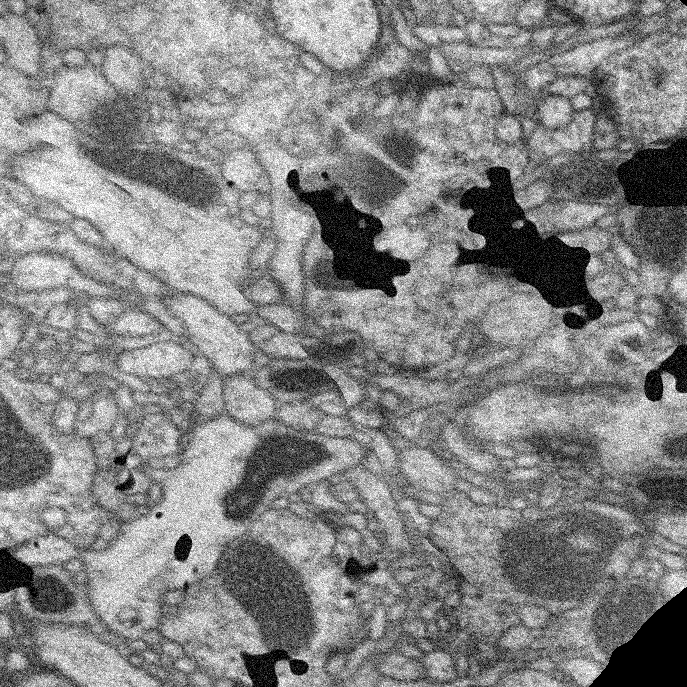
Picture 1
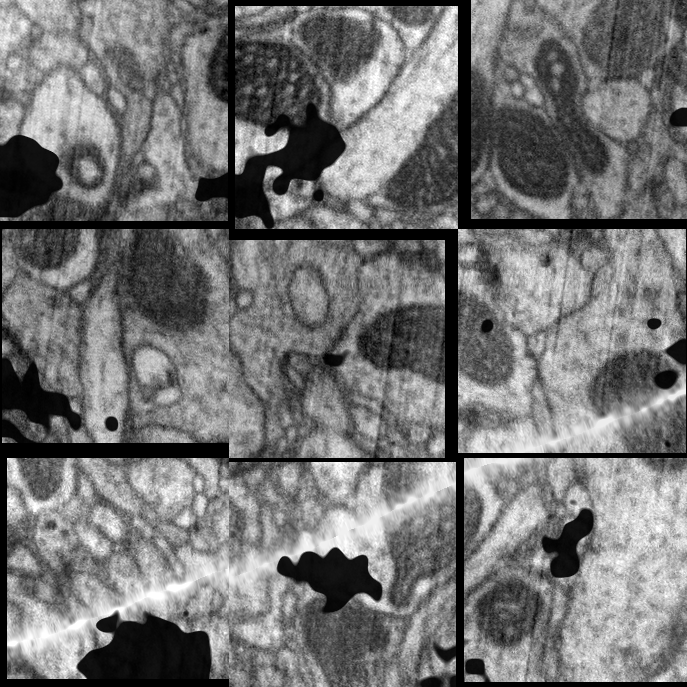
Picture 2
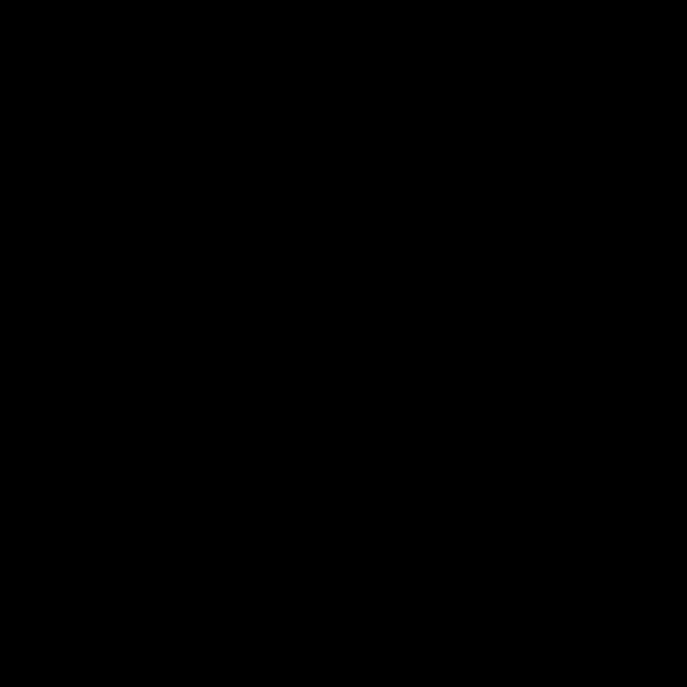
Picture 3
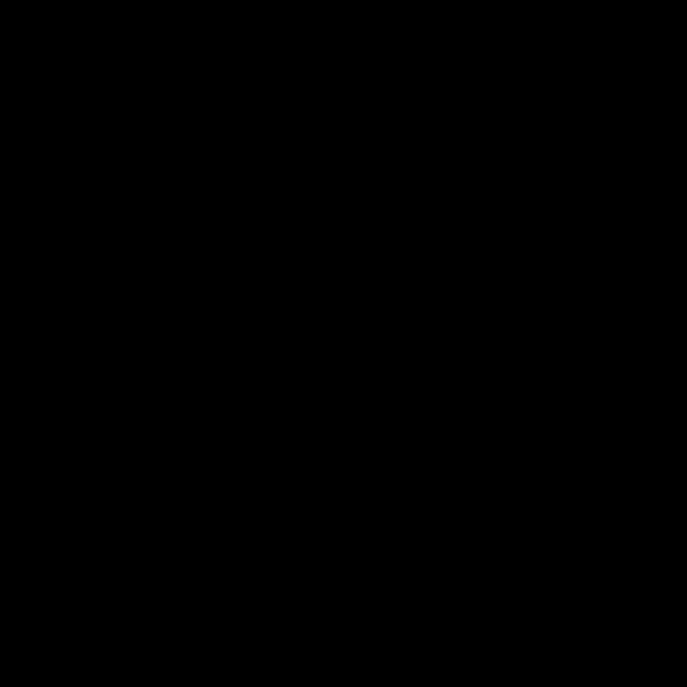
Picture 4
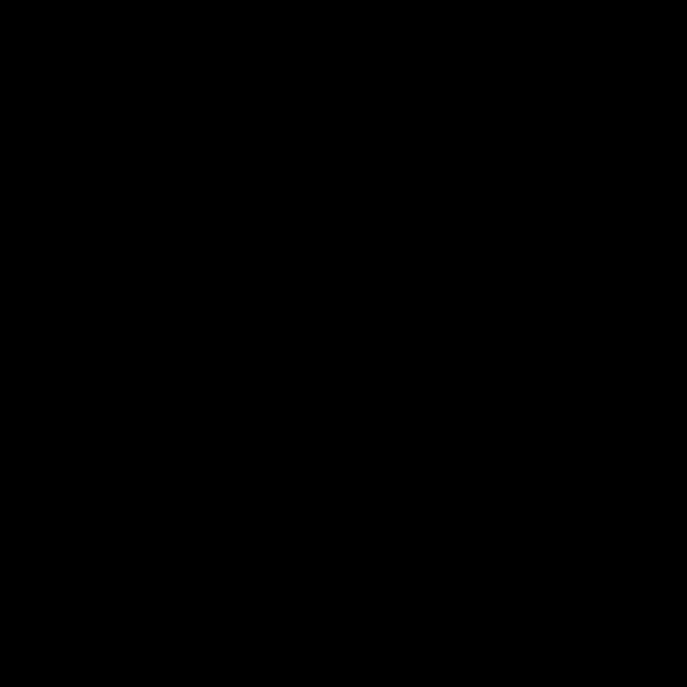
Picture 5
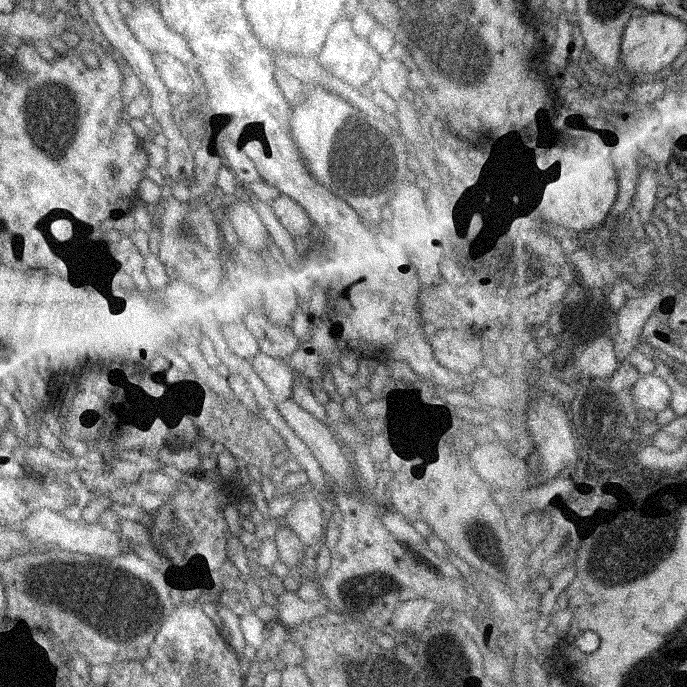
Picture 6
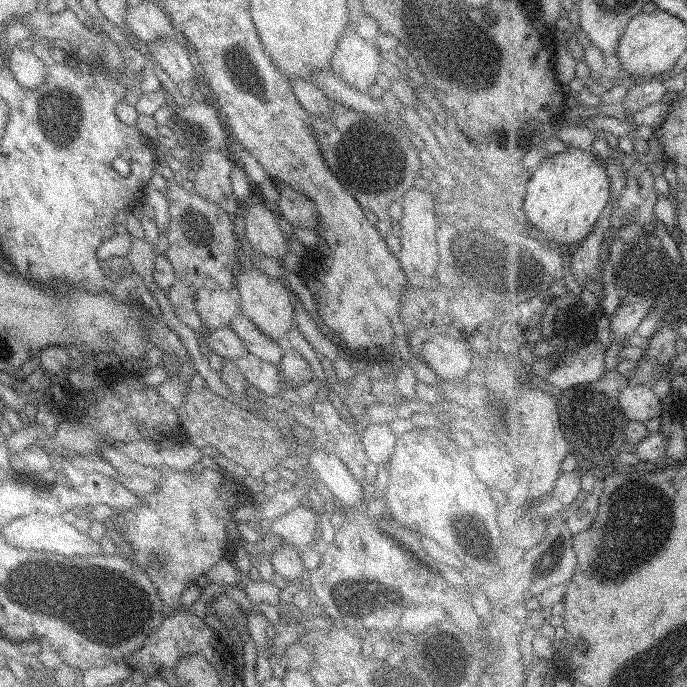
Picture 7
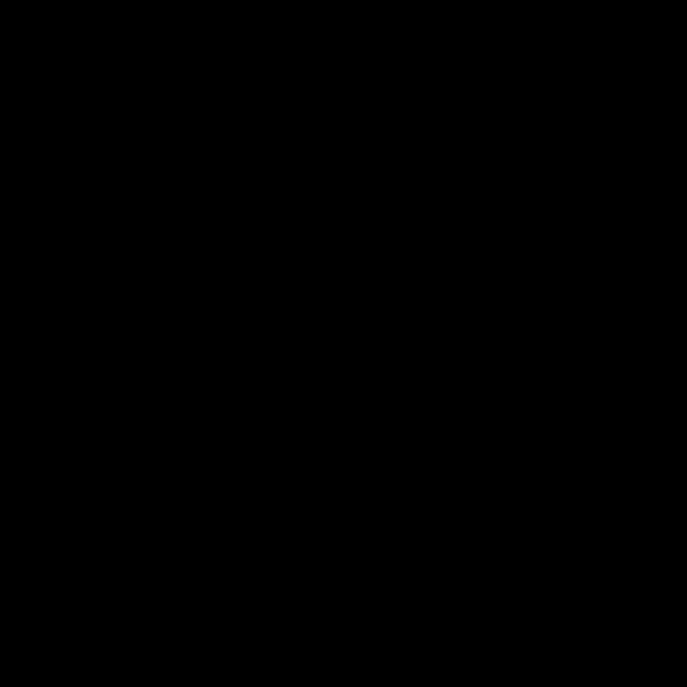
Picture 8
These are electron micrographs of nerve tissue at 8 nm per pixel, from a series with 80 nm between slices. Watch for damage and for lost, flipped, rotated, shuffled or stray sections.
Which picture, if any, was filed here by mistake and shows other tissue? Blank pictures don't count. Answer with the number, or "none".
2

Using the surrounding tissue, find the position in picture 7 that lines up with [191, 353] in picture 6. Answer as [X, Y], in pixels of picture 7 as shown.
[184, 357]

